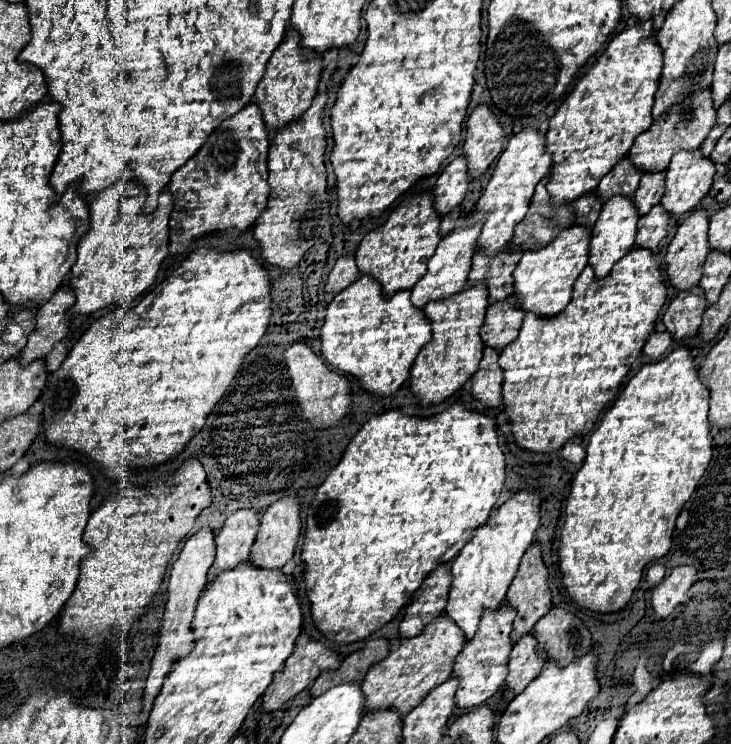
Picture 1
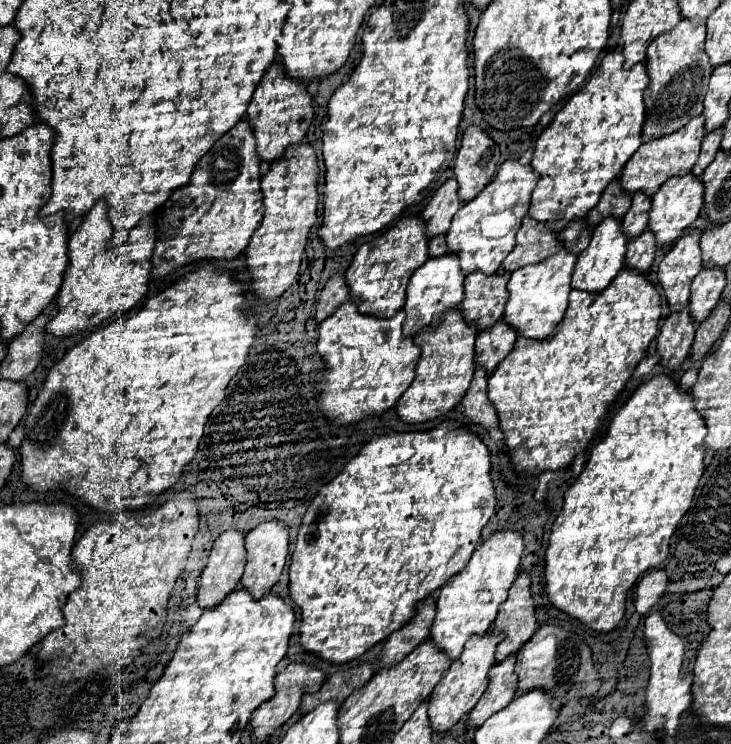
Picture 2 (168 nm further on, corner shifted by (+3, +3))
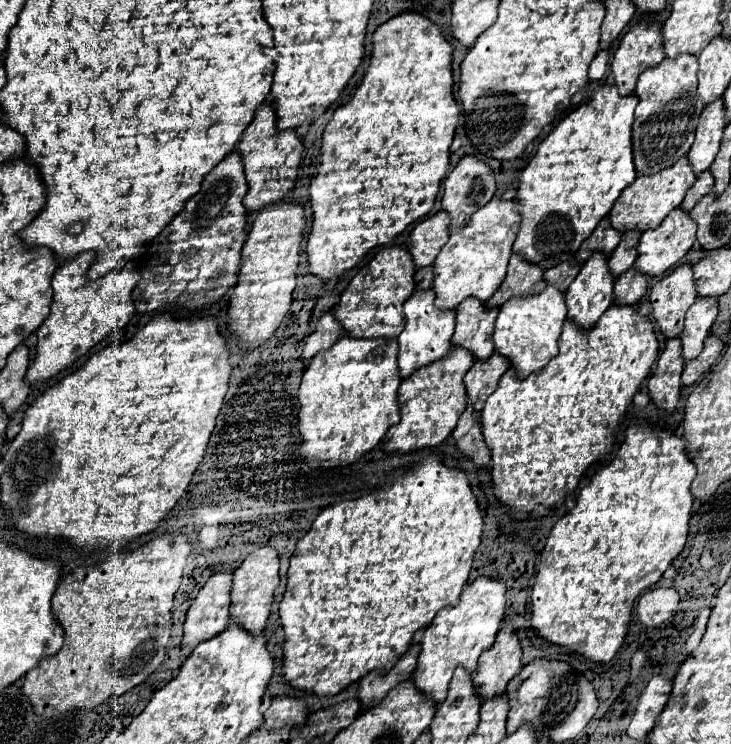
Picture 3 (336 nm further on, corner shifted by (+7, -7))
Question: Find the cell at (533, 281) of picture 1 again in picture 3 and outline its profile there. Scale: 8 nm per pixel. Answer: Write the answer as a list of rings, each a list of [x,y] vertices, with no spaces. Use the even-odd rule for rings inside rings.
[[[548,284],[546,290],[538,296],[522,296],[508,300],[498,314],[494,330],[494,350],[500,356],[506,356],[510,368],[518,378],[544,368],[558,354],[558,338],[562,334],[562,324],[566,320],[566,302],[564,292]]]

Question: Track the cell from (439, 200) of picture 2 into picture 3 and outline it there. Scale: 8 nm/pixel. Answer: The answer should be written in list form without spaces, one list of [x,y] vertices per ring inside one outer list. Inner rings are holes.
[[[440,210],[438,214],[428,216],[426,220],[418,222],[414,230],[410,232],[408,252],[412,254],[416,268],[432,266],[434,256],[448,242],[448,224],[450,224],[448,218],[450,216]]]

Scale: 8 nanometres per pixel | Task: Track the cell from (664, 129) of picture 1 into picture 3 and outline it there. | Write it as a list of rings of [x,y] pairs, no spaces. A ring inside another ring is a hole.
[[[680,158],[672,168],[652,174],[652,176],[638,176],[636,182],[632,186],[628,186],[620,198],[616,200],[616,204],[612,206],[610,212],[610,224],[614,226],[614,230],[652,230],[658,228],[658,224],[674,210],[682,204],[686,190],[694,184],[696,176],[692,174],[692,166],[688,164],[688,158]]]

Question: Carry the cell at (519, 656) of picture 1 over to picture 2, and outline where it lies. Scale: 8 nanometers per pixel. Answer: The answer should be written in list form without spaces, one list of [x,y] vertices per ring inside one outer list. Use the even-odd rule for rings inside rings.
[[[510,654],[506,660],[490,668],[490,686],[484,696],[478,700],[476,708],[470,712],[470,726],[482,726],[494,712],[508,706],[518,690],[518,676],[514,672],[516,654]]]

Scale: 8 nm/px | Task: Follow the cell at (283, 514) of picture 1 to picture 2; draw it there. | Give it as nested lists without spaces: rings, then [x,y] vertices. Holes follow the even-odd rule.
[[[268,520],[258,524],[254,530],[246,534],[246,570],[242,574],[240,584],[254,596],[260,598],[260,594],[266,594],[278,580],[286,566],[288,556],[288,526],[282,520]]]

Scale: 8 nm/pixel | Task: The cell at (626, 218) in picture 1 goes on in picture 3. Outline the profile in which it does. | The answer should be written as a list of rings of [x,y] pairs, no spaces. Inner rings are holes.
[[[596,252],[578,272],[576,280],[566,292],[566,320],[590,330],[600,316],[614,302],[614,276],[608,270],[608,260],[602,252]]]

